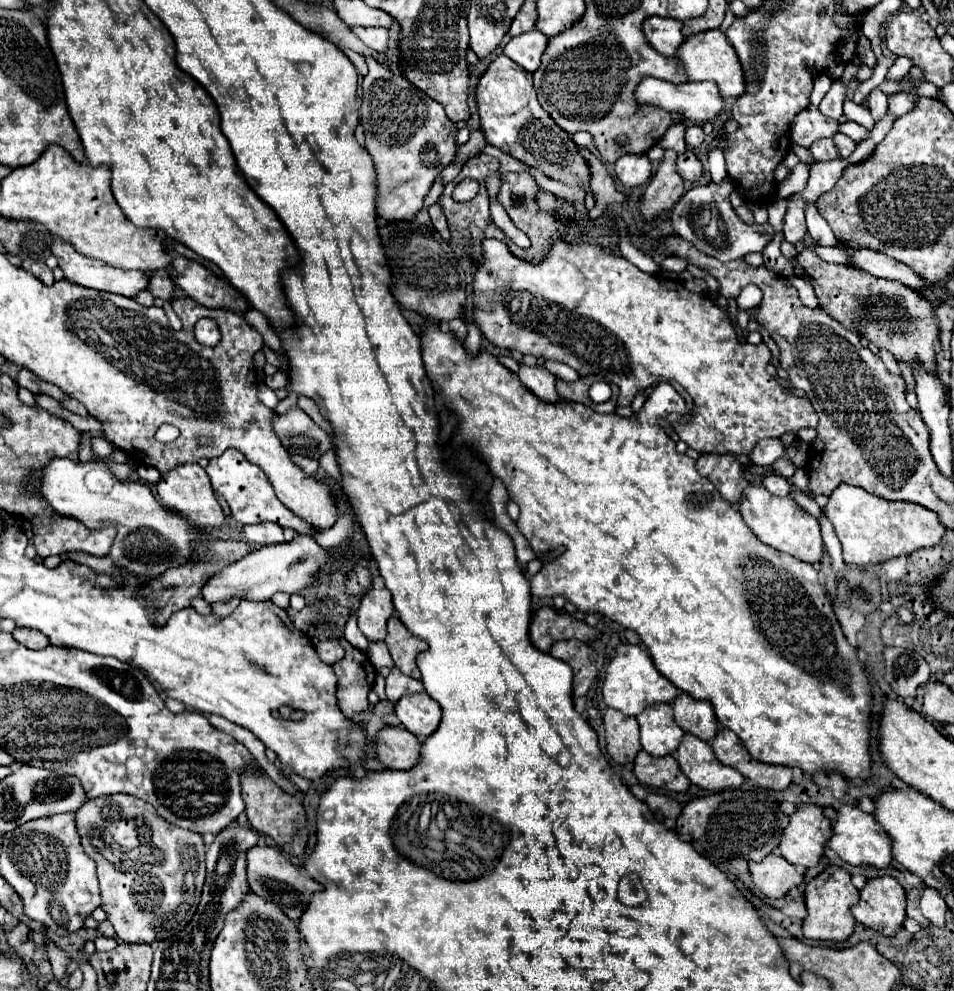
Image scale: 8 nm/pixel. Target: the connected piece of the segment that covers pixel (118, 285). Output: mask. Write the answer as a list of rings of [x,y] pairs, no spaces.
[[[60,238],[52,240],[52,254],[58,258],[58,266],[62,268],[64,278],[68,282],[84,286],[84,288],[94,288],[94,290],[100,290],[100,292],[114,292],[114,294],[120,294],[120,296],[126,296],[126,298],[136,298],[138,292],[148,288],[148,282],[152,278],[152,272],[120,270],[120,268],[108,266],[104,262],[96,262],[96,260],[92,260],[88,256],[82,256],[72,248],[72,244],[68,244],[68,242],[60,240]]]

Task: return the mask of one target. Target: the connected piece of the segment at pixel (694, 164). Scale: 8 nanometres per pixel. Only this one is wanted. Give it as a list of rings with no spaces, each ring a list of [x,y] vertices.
[[[686,150],[684,154],[678,154],[676,158],[676,172],[690,182],[698,182],[702,178],[702,164],[694,156],[692,150]]]

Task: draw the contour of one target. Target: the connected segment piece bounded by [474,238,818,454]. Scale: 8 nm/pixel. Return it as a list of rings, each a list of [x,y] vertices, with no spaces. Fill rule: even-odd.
[[[486,238],[482,240],[482,252],[484,258],[482,262],[476,264],[476,274],[474,274],[474,322],[480,326],[482,334],[498,348],[506,348],[506,350],[520,350],[522,354],[532,354],[536,358],[544,358],[544,360],[558,360],[564,362],[568,366],[572,366],[580,376],[588,376],[588,374],[598,374],[604,376],[608,382],[616,384],[620,388],[620,400],[618,406],[630,406],[634,396],[650,386],[654,386],[660,380],[672,380],[676,384],[680,384],[688,396],[694,402],[693,418],[685,423],[671,423],[681,440],[684,440],[690,448],[704,452],[704,454],[750,454],[752,448],[756,446],[758,440],[762,438],[780,438],[784,432],[792,432],[794,436],[798,434],[800,428],[816,428],[818,426],[818,414],[812,410],[812,404],[808,402],[808,398],[800,398],[788,390],[784,390],[768,372],[766,366],[772,360],[770,348],[762,342],[758,346],[742,346],[736,330],[730,324],[728,314],[716,306],[708,294],[694,294],[690,290],[686,290],[678,280],[670,278],[670,288],[666,286],[666,280],[662,276],[652,276],[642,272],[640,268],[636,268],[634,264],[630,264],[626,258],[616,256],[616,254],[606,254],[600,246],[592,246],[592,244],[584,244],[584,242],[566,242],[566,240],[558,240],[550,252],[548,258],[544,258],[538,266],[524,262],[520,258],[514,258],[510,254],[510,250],[506,248],[506,244],[502,240]]]

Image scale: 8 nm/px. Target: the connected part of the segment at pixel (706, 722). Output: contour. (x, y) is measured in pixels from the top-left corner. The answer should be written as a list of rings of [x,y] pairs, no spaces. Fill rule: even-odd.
[[[680,694],[672,706],[674,706],[674,718],[684,732],[690,732],[706,742],[716,736],[718,720],[714,716],[710,702],[692,700],[688,694]]]

